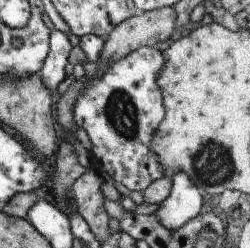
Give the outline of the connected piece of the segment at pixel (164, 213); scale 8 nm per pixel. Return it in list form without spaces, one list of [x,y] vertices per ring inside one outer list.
[[[177,171],[170,176],[170,191],[157,209],[151,213],[167,231],[177,231],[181,225],[199,215],[201,197],[198,190],[183,171]]]

